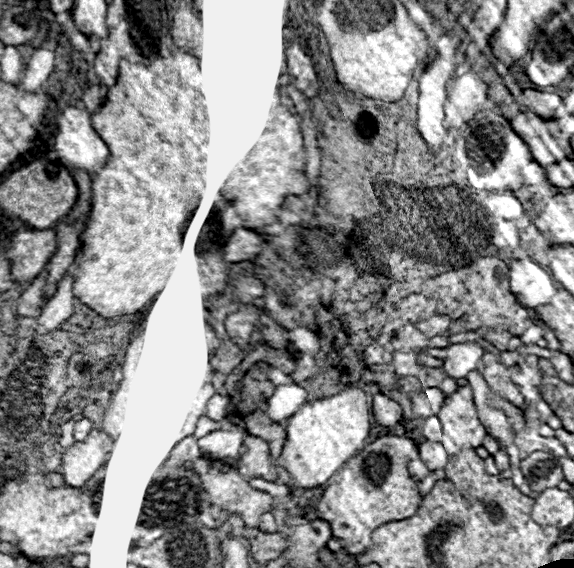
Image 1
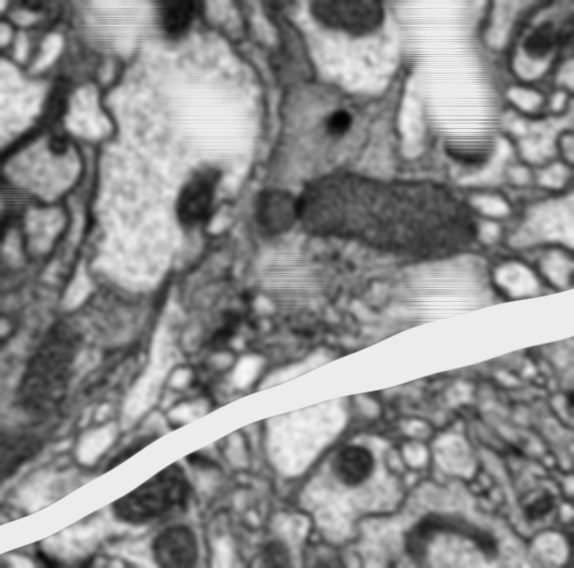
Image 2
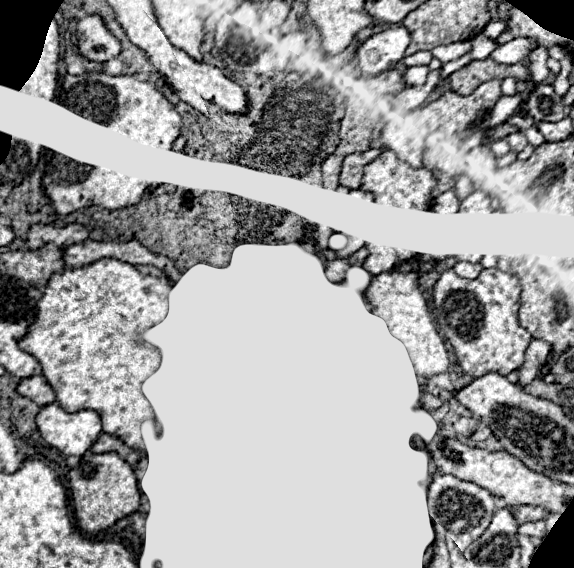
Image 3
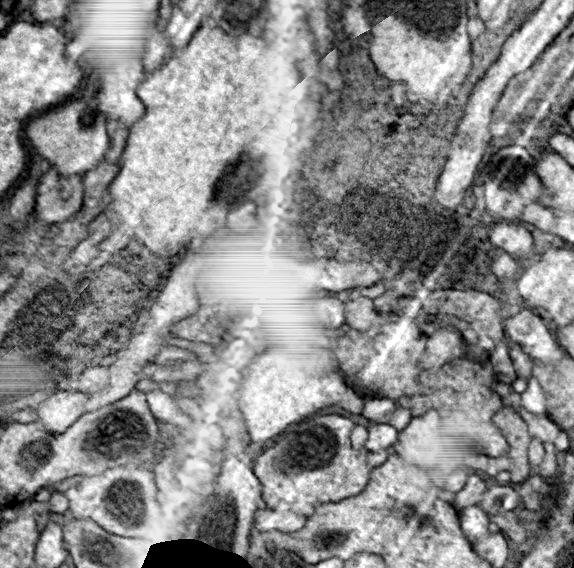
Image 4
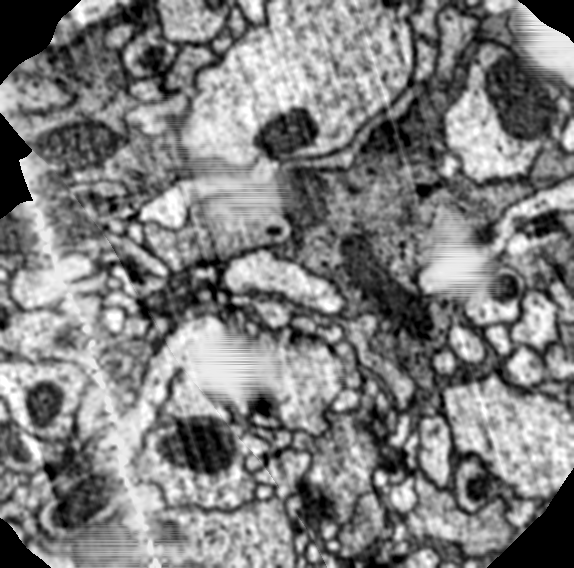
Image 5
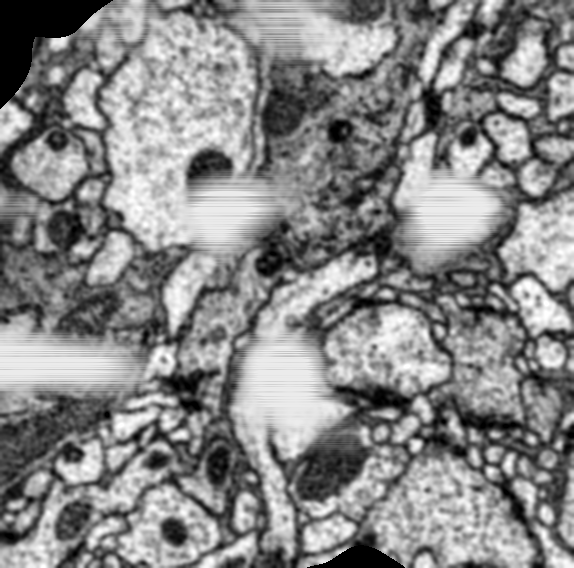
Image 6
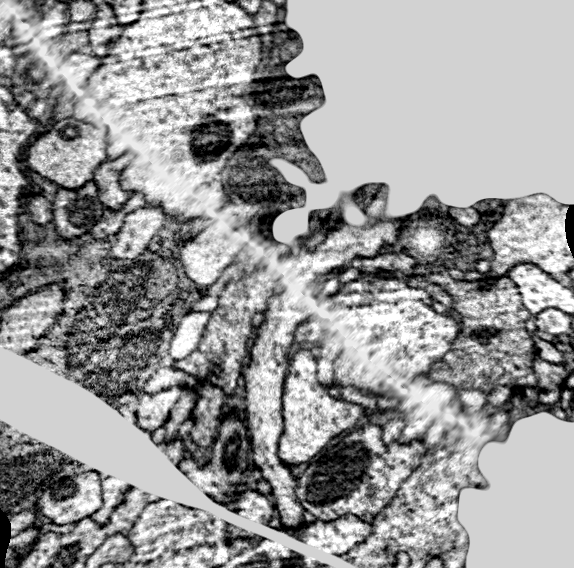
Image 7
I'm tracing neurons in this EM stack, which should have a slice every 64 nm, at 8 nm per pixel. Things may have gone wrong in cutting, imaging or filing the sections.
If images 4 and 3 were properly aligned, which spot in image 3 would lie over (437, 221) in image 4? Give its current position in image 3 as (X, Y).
(271, 123)

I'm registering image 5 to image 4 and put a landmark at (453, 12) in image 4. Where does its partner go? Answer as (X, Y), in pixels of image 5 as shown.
(538, 126)

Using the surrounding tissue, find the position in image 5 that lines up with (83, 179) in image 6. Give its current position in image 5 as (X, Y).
(206, 39)

